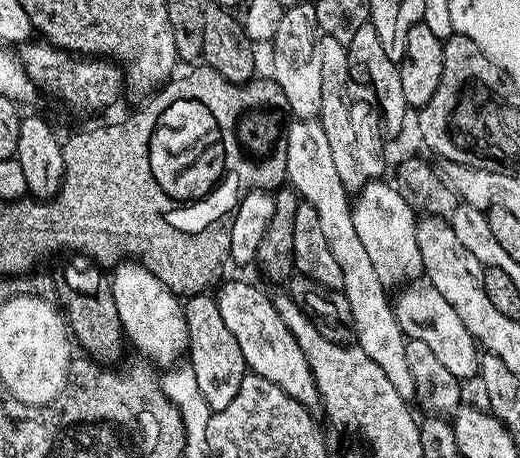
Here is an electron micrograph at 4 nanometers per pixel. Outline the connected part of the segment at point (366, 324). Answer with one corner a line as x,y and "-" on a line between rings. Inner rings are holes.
303,117
285,131
287,147
286,182
299,192
302,202
313,205
317,209
317,218
321,221
321,230
325,232
329,249
333,249
333,257
337,257
337,265
341,265
341,273
345,277
343,296
349,301
349,309
353,313
355,338
357,345
381,369
385,369
385,377
408,401
414,400
415,389
413,376
406,361
406,343
402,329
398,327
395,308
388,297
388,288
383,287
367,250
357,237
356,226
353,225
352,196
349,188
337,174
337,165
333,165
333,149
329,149
329,137
325,137
325,129
318,118
-
348,195
348,196
347,196

